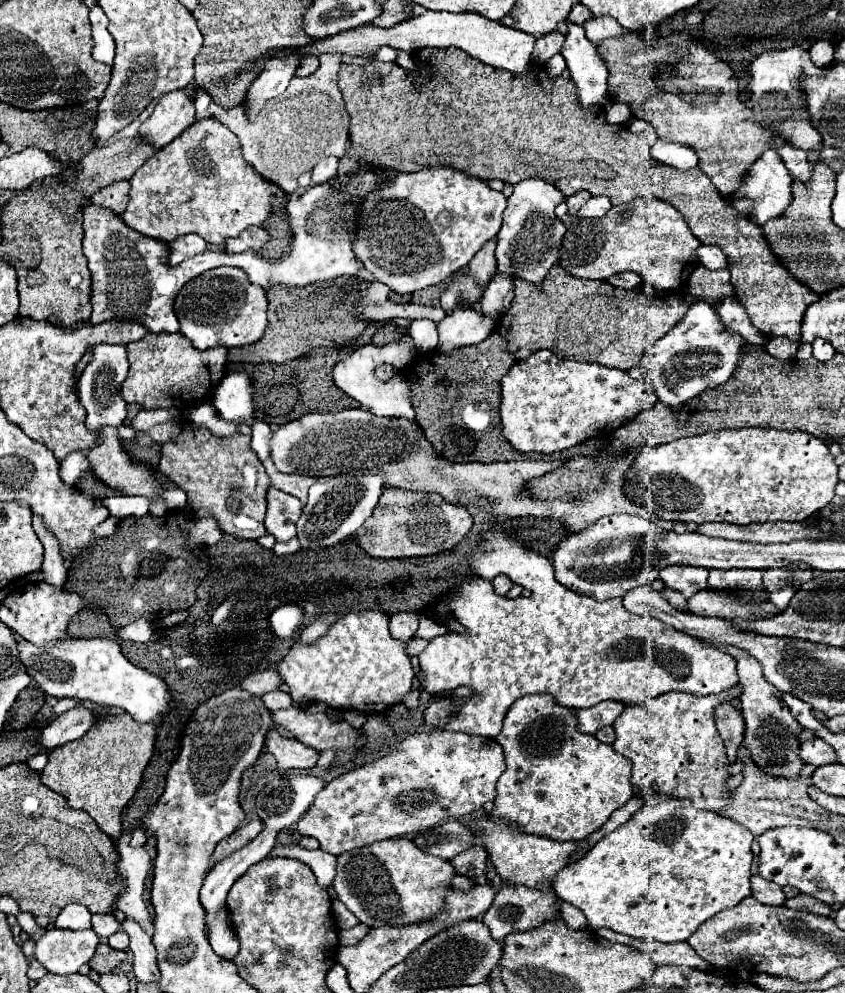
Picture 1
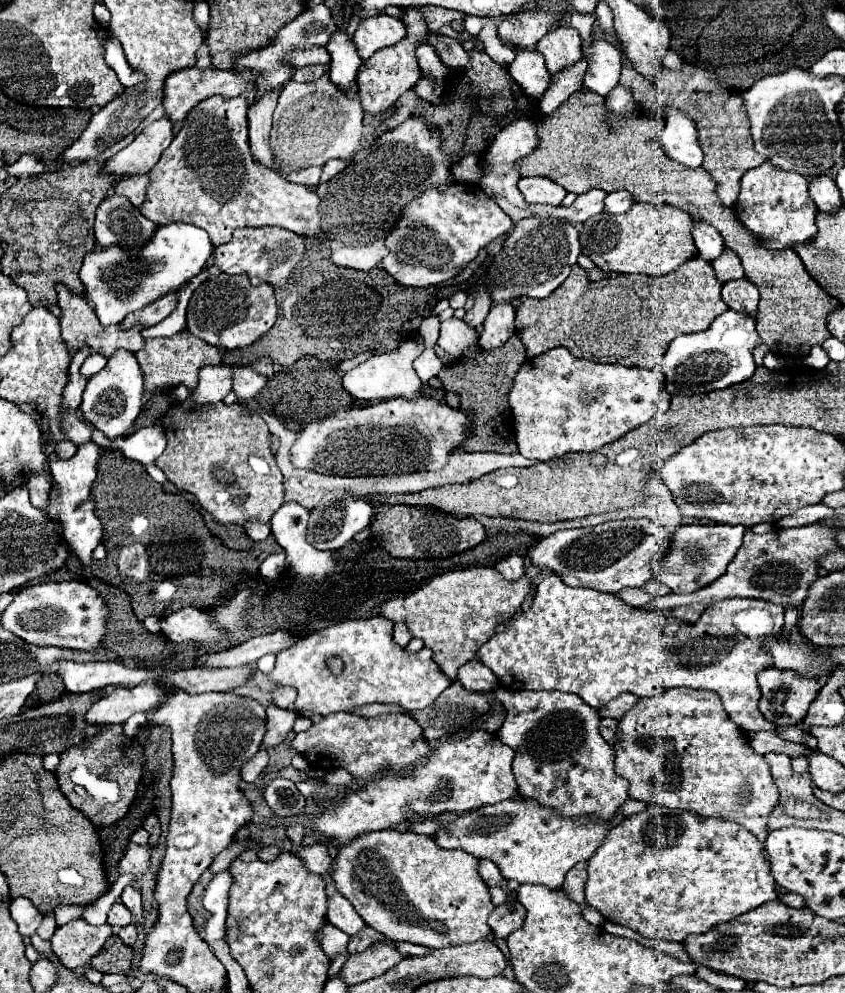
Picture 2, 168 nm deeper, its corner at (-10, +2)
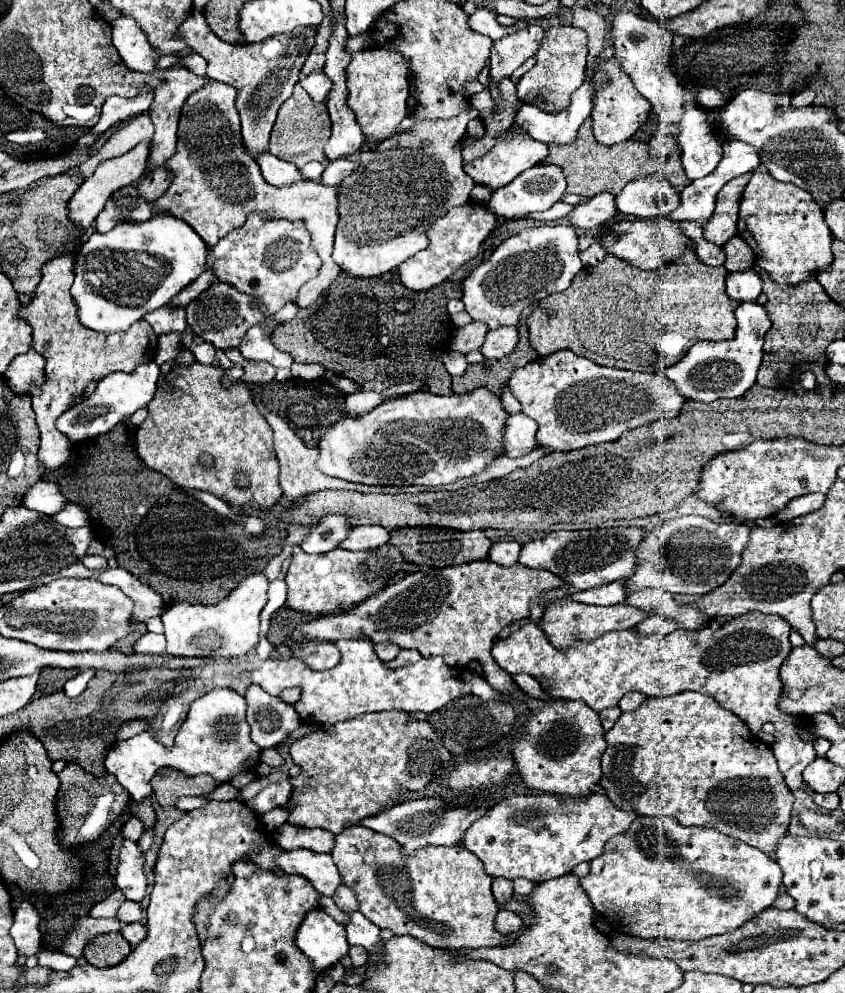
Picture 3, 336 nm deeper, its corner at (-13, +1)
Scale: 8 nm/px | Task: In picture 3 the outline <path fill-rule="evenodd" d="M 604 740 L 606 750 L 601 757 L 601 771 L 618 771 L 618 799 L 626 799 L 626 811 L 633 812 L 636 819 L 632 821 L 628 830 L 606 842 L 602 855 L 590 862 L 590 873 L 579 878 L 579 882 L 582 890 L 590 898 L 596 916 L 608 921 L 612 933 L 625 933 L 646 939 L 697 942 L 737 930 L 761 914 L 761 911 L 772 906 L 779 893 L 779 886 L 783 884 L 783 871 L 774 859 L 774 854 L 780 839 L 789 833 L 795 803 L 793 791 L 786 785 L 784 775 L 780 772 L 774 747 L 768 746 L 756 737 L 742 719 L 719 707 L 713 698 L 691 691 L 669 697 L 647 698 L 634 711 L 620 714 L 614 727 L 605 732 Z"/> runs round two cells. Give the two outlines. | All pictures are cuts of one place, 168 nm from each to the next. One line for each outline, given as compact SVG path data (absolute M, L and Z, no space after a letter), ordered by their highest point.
M684 691L669 697L647 698L634 711L620 714L618 721L614 723L614 727L605 732L604 740L606 740L606 750L601 757L601 771L618 771L618 799L626 799L627 812L633 812L635 816L647 818L670 817L678 820L680 825L686 827L709 827L709 829L719 831L723 835L738 839L738 841L746 843L746 845L756 847L756 849L771 857L774 857L780 839L789 833L795 797L793 791L786 785L783 773L780 772L774 747L768 746L766 742L764 743L762 739L756 737L748 729L746 723L743 723L742 719L719 707L710 696L703 695L703 693Z
M636 816L636 819L628 827L628 830L615 835L615 837L611 837L606 842L602 855L590 862L590 873L585 877L579 878L579 882L582 890L590 898L596 916L600 916L608 921L612 927L612 933L625 933L646 939L657 938L697 942L737 930L738 927L744 926L744 923L749 922L750 919L754 919L756 915L761 914L761 911L765 911L768 907L772 906L772 902L779 893L779 886L783 884L783 871L778 866L778 862L774 857L766 855L766 853L762 853L756 847L746 845L746 843L742 843L738 839L723 835L714 829L709 829L709 827L686 827L680 825L678 820L670 817L647 818Z

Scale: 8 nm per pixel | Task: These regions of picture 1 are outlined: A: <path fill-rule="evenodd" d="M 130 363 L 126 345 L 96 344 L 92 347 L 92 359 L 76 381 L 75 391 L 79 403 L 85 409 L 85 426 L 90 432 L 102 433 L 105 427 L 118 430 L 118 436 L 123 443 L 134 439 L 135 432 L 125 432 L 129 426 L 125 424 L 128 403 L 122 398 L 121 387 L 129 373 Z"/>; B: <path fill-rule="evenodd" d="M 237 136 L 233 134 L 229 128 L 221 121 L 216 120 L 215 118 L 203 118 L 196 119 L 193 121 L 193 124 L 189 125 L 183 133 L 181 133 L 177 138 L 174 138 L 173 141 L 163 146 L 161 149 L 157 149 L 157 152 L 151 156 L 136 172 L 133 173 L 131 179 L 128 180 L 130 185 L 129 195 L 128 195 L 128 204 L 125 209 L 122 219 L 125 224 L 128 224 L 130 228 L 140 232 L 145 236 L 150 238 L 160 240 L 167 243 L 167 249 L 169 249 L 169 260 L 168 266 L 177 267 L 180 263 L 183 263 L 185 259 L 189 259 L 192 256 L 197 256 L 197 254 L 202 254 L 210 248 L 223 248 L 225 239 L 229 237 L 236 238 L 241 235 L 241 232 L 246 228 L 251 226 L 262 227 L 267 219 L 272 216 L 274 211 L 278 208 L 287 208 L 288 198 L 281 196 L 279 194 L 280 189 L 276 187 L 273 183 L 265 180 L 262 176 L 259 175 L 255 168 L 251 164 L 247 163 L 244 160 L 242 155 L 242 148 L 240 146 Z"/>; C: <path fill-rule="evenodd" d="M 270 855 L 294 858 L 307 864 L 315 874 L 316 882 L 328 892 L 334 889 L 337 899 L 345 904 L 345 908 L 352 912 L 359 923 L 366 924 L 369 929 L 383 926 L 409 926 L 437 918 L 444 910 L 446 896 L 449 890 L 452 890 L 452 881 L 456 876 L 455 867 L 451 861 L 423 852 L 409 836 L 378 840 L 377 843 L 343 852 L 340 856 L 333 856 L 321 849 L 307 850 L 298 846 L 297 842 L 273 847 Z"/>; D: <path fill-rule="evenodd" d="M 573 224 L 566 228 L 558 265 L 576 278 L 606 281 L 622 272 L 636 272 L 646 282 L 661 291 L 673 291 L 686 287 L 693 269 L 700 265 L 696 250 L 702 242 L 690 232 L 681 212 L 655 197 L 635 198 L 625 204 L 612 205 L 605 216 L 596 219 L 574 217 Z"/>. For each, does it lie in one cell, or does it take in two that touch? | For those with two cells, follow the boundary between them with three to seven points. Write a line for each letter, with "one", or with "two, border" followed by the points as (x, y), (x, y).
A: one
B: two, border (167, 243), (179, 235), (194, 232), (211, 247)
C: two, border (337, 856), (334, 878), (331, 882), (332, 889)
D: one

